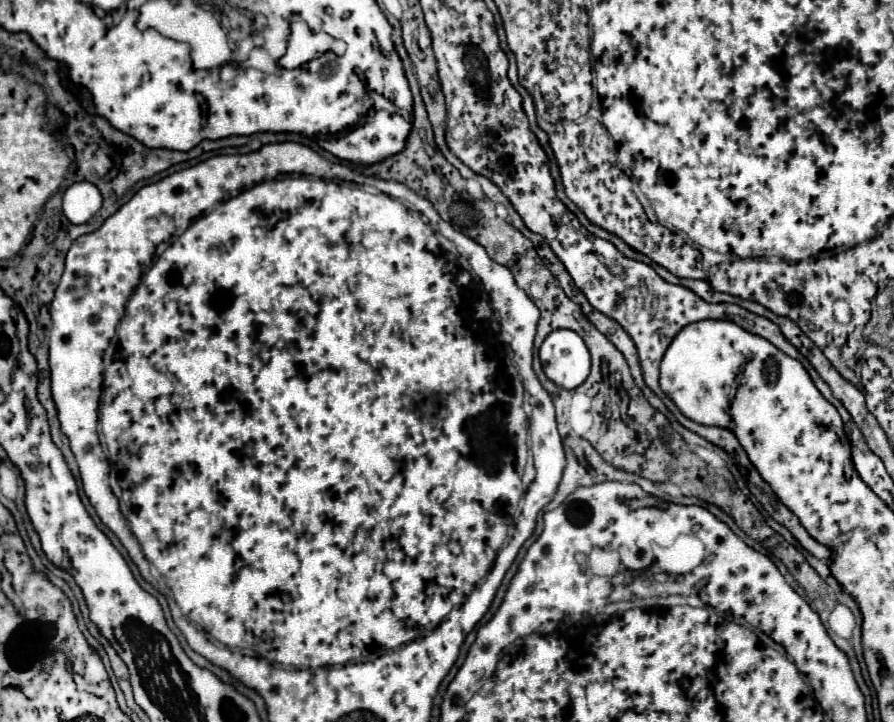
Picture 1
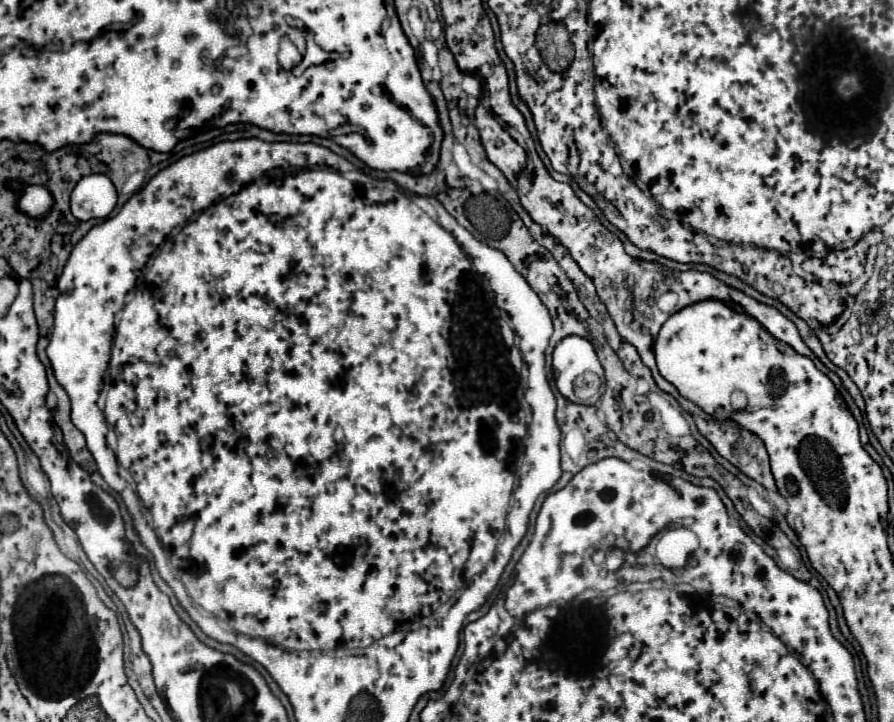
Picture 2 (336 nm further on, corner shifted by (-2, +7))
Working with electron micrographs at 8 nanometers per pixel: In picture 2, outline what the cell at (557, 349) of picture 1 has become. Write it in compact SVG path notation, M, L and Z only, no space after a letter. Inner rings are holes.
M580 336L562 338L552 352L552 368L556 378L556 388L570 402L580 404L582 400L574 394L574 380L584 372L594 372L604 376L604 370L598 362L598 356L590 342Z

